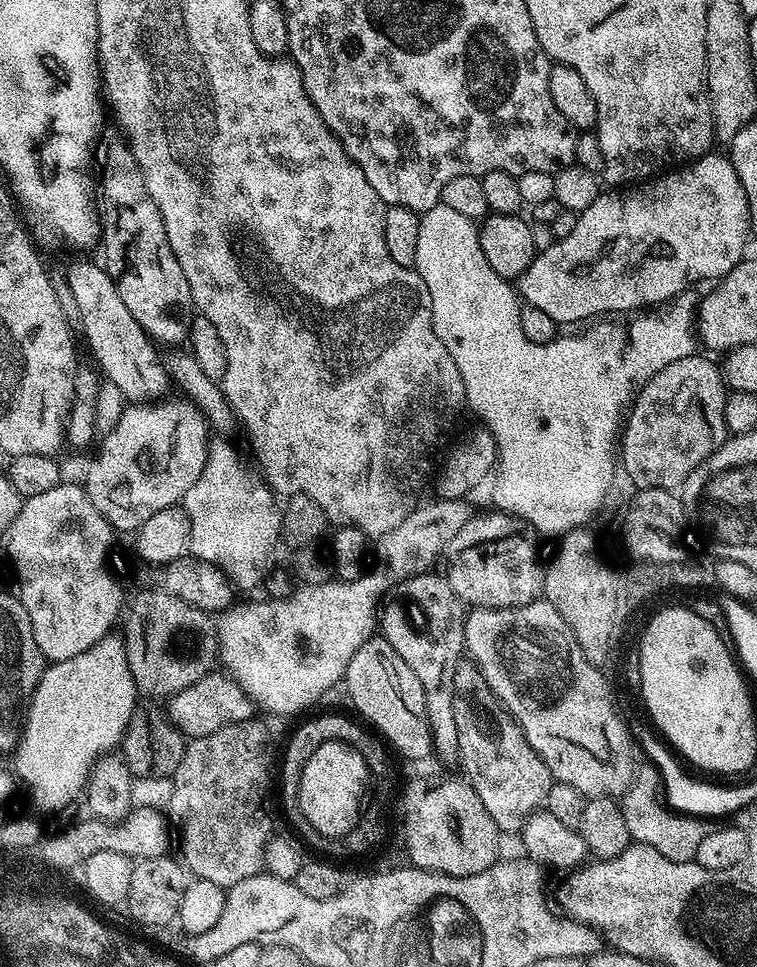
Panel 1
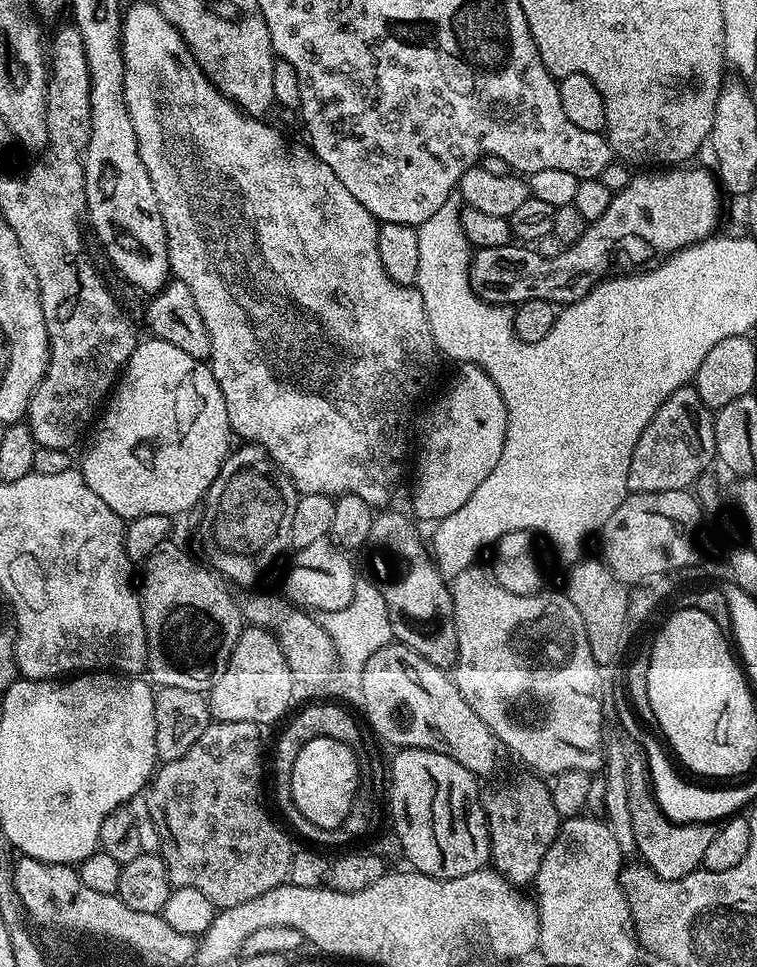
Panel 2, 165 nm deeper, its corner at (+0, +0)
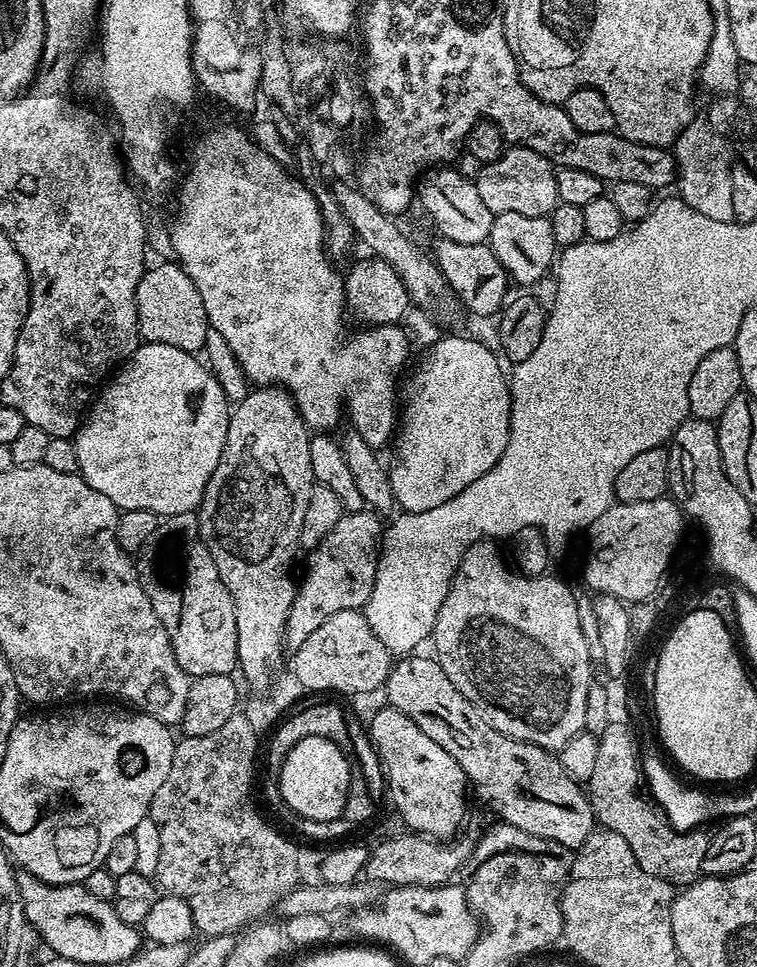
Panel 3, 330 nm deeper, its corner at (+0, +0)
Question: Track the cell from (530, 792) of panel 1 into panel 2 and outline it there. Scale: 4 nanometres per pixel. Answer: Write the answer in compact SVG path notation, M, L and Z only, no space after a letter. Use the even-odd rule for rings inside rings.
M528 774L525 780L510 785L486 808L488 834L494 834L492 848L502 850L498 866L506 870L506 879L517 886L531 885L535 881L542 858L546 858L546 850L550 850L562 823L558 810L554 810L551 787L540 780L543 779Z

